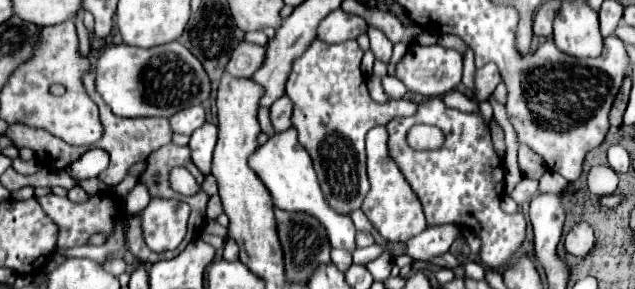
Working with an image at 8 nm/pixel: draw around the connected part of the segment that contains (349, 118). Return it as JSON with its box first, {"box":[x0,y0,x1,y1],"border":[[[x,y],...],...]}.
{"box":[286,38,416,214],"border":[[[320,38],[306,48],[306,52],[292,62],[286,82],[286,96],[292,100],[292,126],[298,132],[300,144],[314,162],[318,182],[326,200],[334,210],[344,214],[362,206],[368,192],[364,136],[374,126],[386,126],[392,118],[414,114],[416,104],[410,100],[390,100],[376,104],[366,88],[366,78],[360,70],[364,50],[356,40],[342,44],[326,44]]]}

